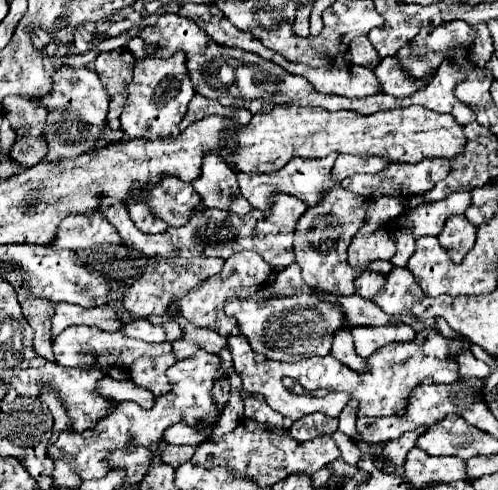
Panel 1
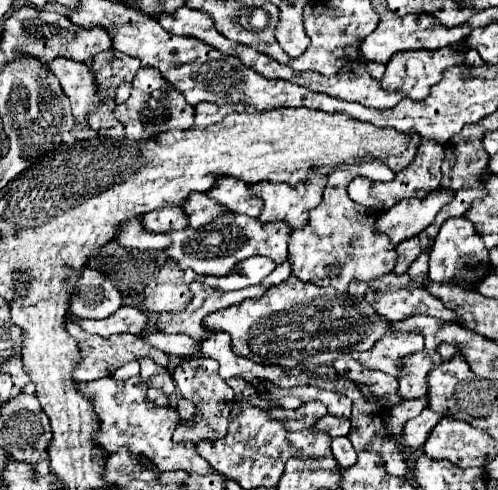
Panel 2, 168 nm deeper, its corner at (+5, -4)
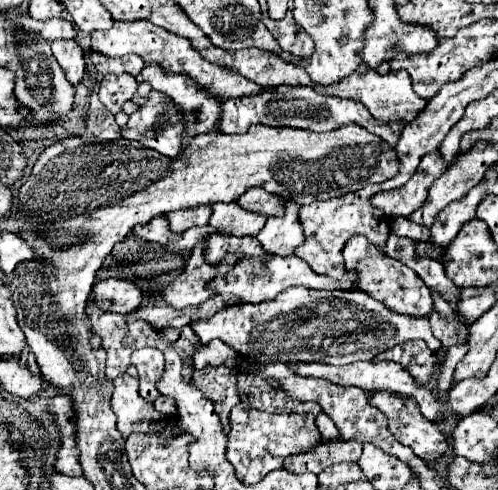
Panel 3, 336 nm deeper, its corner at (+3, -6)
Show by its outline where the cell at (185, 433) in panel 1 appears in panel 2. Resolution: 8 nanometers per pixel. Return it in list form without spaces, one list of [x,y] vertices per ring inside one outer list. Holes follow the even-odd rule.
[[[208,357],[200,359],[184,359],[174,367],[172,373],[176,387],[180,389],[180,395],[184,399],[190,399],[196,403],[196,409],[200,411],[196,417],[194,427],[186,427],[180,423],[180,427],[174,433],[174,441],[202,441],[202,439],[222,439],[228,433],[228,419],[230,409],[234,407],[234,391],[226,385],[226,381],[218,375],[218,363]]]

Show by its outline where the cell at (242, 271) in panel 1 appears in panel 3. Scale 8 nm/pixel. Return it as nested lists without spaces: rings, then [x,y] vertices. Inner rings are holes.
[[[268,255],[264,261],[260,261],[260,259],[256,259],[254,263],[252,261],[238,261],[226,275],[212,279],[208,283],[208,289],[214,295],[232,295],[240,301],[238,305],[244,305],[244,303],[272,301],[272,299],[276,299],[278,293],[282,293],[284,289],[288,289],[292,285],[302,285],[308,289],[354,289],[354,283],[356,283],[356,279],[352,275],[346,275],[342,281],[334,281],[330,277],[320,277],[296,255],[288,255],[288,257]]]

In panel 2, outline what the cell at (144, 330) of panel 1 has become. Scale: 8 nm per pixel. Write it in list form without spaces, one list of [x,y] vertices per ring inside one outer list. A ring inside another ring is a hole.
[[[148,333],[144,335],[148,345],[162,349],[170,357],[202,357],[200,343],[188,335],[166,335],[166,333]]]

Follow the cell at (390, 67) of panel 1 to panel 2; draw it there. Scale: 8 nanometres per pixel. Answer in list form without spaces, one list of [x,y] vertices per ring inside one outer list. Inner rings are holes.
[[[462,41],[460,45],[450,45],[450,47],[438,49],[438,51],[419,49],[398,52],[386,65],[386,73],[382,77],[382,87],[388,93],[404,91],[410,99],[422,101],[424,97],[430,95],[432,85],[436,85],[442,79],[444,69],[448,69],[452,65],[464,65],[466,49],[468,49],[468,45],[466,45],[466,41]]]

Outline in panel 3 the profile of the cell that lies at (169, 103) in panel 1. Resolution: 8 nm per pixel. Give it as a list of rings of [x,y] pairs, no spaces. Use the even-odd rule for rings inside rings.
[[[150,91],[148,101],[130,115],[128,123],[122,127],[122,137],[124,139],[136,139],[144,147],[154,149],[166,157],[176,157],[182,149],[182,133],[184,133],[184,115],[180,115],[180,107],[172,103],[166,95],[160,95],[158,91]]]

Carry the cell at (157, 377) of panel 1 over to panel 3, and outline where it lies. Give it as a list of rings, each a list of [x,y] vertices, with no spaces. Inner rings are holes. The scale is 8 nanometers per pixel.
[[[144,347],[136,349],[132,353],[132,365],[138,369],[140,377],[140,395],[148,401],[154,401],[160,391],[158,391],[158,381],[164,375],[164,355],[160,349]]]

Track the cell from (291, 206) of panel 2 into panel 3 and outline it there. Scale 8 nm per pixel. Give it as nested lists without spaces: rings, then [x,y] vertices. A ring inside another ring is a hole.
[[[284,201],[282,217],[268,217],[256,239],[272,255],[292,255],[298,245],[304,243],[304,231],[298,219],[300,205],[294,201]]]

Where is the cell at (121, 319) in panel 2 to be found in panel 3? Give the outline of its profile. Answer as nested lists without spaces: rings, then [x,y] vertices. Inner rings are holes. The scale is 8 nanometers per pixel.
[[[212,297],[208,303],[202,303],[200,307],[186,307],[186,309],[174,309],[174,307],[158,307],[158,305],[144,305],[136,309],[136,315],[144,319],[148,325],[154,329],[164,329],[164,327],[184,327],[192,321],[198,319],[208,319],[222,307],[234,303],[228,297]]]

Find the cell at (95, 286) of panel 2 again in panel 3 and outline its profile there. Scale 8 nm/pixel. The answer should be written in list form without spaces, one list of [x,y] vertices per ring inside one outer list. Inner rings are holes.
[[[102,279],[94,285],[90,299],[96,303],[96,307],[104,313],[116,313],[116,315],[128,315],[134,311],[142,299],[144,293],[124,279]]]

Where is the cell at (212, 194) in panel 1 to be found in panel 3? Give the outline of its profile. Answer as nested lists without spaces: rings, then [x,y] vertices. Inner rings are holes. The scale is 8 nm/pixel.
[[[252,187],[248,189],[240,199],[238,199],[238,205],[246,211],[252,211],[252,213],[258,213],[258,215],[282,215],[284,209],[282,209],[282,199],[278,195],[270,195],[266,193],[264,189],[260,187]]]

